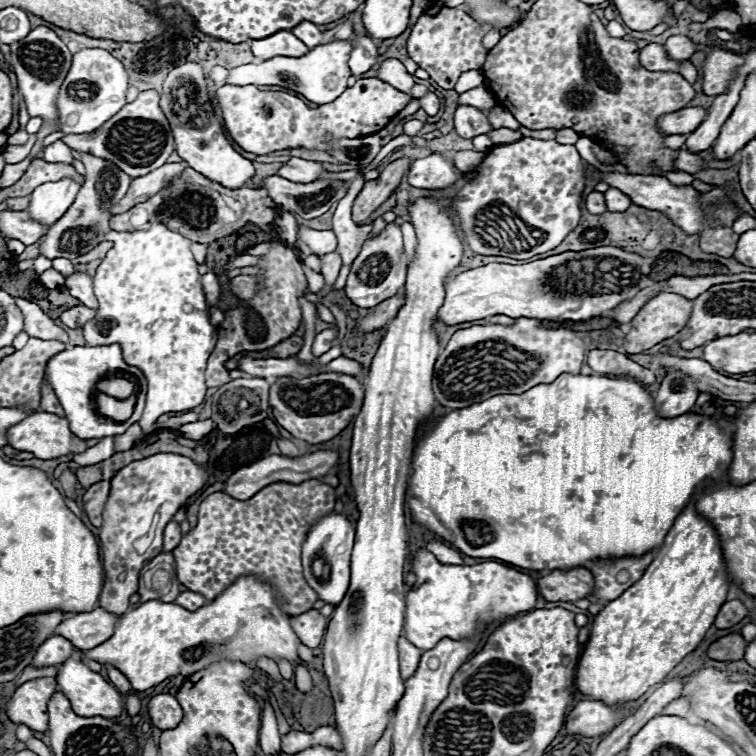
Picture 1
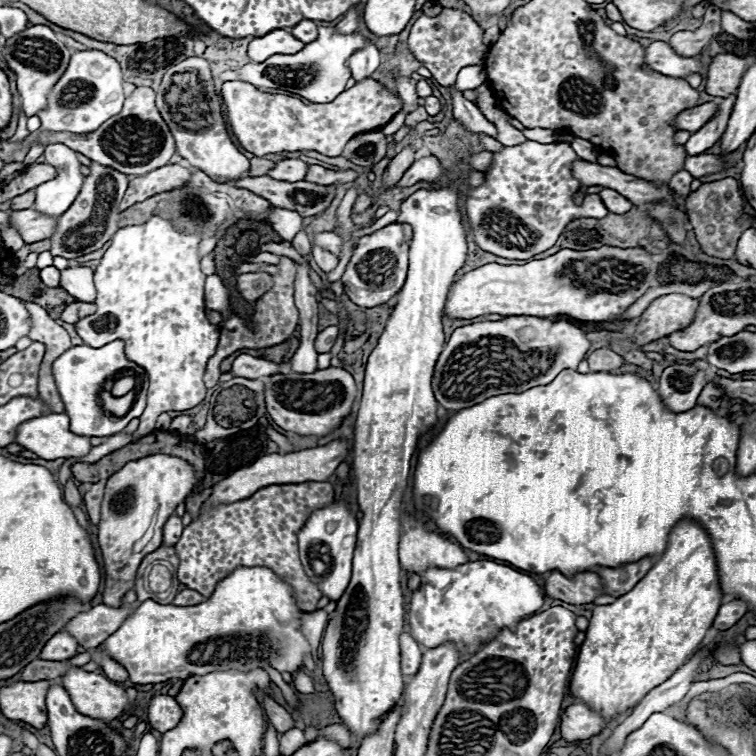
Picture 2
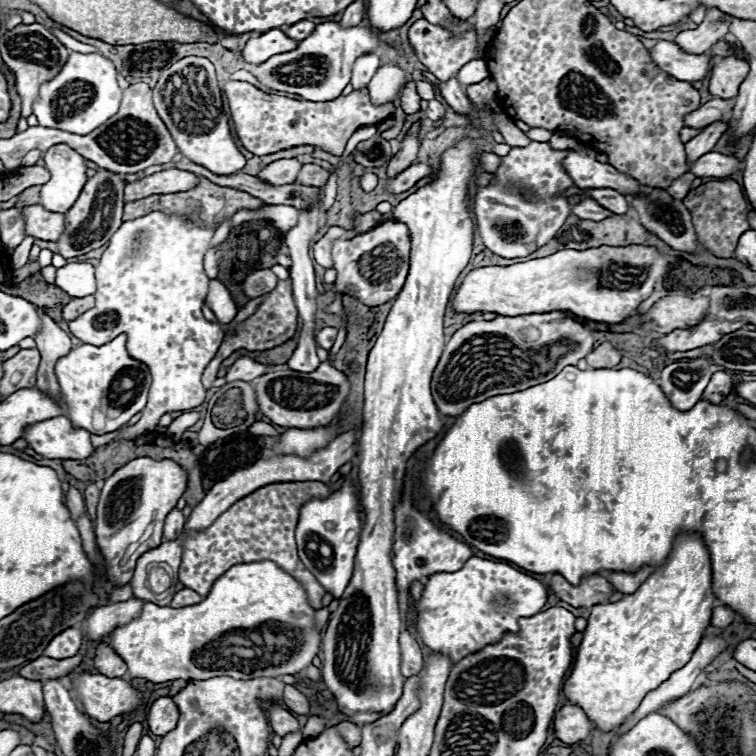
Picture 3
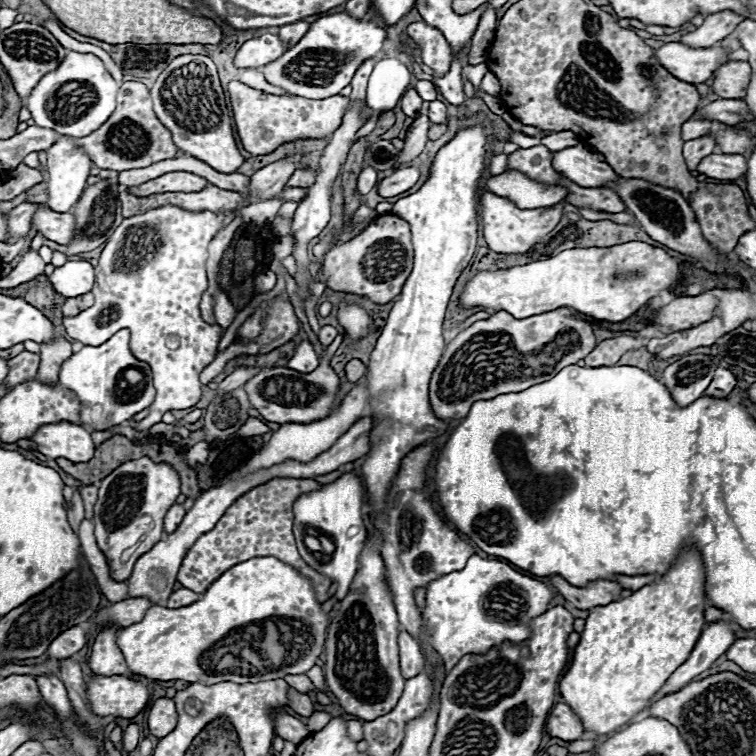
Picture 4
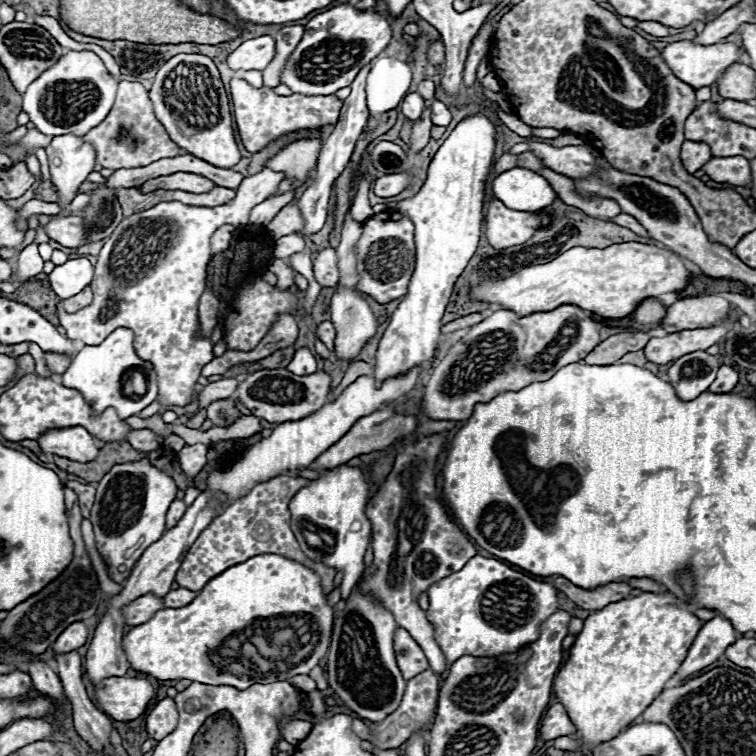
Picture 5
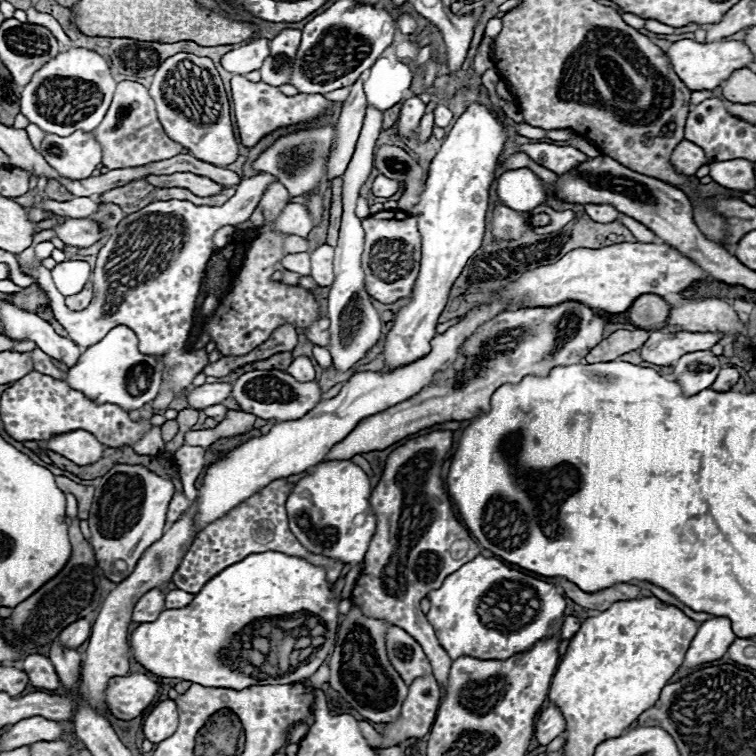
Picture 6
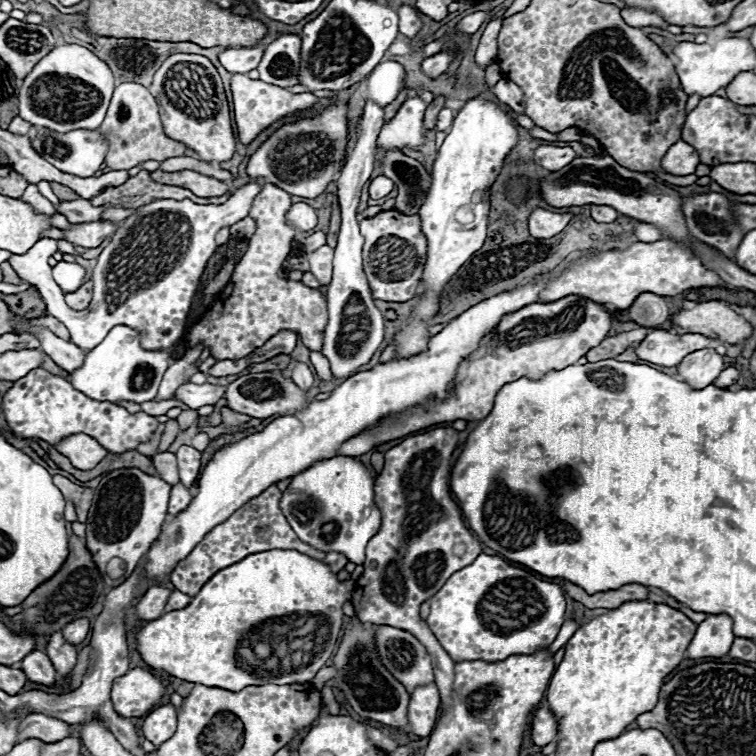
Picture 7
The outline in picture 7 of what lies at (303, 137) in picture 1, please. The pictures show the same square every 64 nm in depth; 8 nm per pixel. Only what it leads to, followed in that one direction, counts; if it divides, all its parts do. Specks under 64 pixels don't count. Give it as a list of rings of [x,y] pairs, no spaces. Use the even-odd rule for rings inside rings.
[[[234,74],[232,76],[232,98],[234,98],[234,114],[236,114],[238,138],[240,138],[242,144],[250,144],[274,120],[296,114],[300,110],[310,110],[318,100],[314,94],[292,94],[292,92],[288,92],[284,88],[278,88],[274,84],[266,84],[262,80],[252,80],[252,78],[244,76],[244,74]]]

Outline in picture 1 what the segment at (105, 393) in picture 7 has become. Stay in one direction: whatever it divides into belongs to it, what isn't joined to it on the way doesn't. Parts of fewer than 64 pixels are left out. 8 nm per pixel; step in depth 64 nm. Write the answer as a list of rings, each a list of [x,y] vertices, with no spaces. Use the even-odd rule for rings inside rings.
[[[110,344],[110,346],[72,346],[66,348],[62,352],[58,352],[56,356],[52,356],[48,360],[48,368],[46,368],[46,378],[52,384],[64,412],[66,418],[70,422],[70,430],[76,436],[82,436],[82,440],[90,440],[90,438],[106,438],[106,436],[118,436],[122,434],[130,424],[140,420],[140,410],[138,410],[138,400],[134,406],[132,416],[126,422],[116,422],[112,418],[106,418],[102,414],[98,414],[96,404],[94,404],[94,392],[96,392],[96,384],[100,380],[106,378],[106,374],[114,374],[118,370],[138,370],[136,366],[130,366],[124,362],[122,358],[122,348],[120,344]]]

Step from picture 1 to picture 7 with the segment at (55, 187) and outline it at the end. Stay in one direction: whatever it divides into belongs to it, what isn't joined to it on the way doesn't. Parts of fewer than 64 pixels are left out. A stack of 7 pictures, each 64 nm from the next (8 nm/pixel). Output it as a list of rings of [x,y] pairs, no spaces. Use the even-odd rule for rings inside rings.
[[[38,128],[36,138],[30,140],[32,148],[50,164],[54,164],[58,170],[66,172],[66,174],[74,174],[80,178],[88,178],[94,176],[108,152],[108,142],[104,140],[104,136],[100,134],[100,130],[84,130],[84,128],[76,128],[70,132],[54,132],[50,128]]]

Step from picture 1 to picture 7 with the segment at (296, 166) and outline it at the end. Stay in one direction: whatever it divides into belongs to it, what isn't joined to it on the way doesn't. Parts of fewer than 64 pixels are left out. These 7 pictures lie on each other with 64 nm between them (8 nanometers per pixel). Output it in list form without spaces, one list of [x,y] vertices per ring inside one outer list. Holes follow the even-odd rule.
[[[256,182],[246,184],[238,188],[226,204],[218,206],[194,204],[190,200],[154,200],[146,206],[140,206],[120,224],[110,244],[98,256],[92,276],[94,298],[86,310],[68,308],[58,284],[52,278],[48,258],[58,252],[56,240],[42,238],[30,248],[28,254],[12,254],[8,262],[22,280],[28,280],[40,292],[42,300],[46,302],[46,310],[70,330],[72,342],[82,350],[88,352],[96,348],[106,338],[110,328],[124,324],[146,332],[142,334],[144,348],[162,348],[172,354],[186,332],[186,316],[190,312],[192,296],[198,290],[200,276],[208,258],[216,250],[216,232],[244,220],[260,188],[262,186]]]

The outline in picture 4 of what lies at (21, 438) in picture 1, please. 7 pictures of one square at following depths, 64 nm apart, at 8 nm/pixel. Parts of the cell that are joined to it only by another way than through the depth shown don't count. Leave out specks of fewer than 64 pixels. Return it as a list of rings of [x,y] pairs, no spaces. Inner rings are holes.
[[[70,422],[46,424],[36,430],[32,440],[36,442],[38,452],[50,458],[66,456],[68,460],[90,460],[96,450],[90,432]]]

